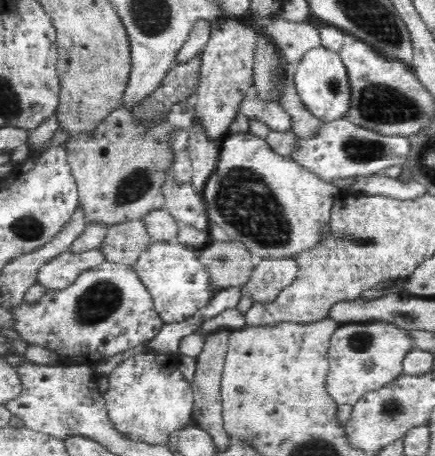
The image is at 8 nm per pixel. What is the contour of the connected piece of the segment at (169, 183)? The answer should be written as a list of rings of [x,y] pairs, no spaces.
[[[172,164],[165,185],[163,209],[180,224],[199,231],[208,231],[210,221],[204,199],[191,184],[177,185],[173,179]]]

